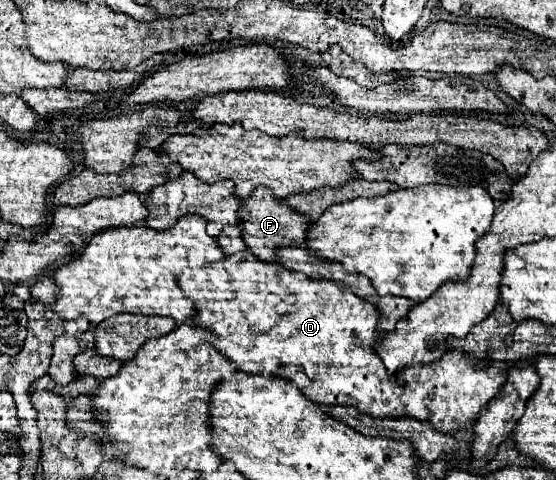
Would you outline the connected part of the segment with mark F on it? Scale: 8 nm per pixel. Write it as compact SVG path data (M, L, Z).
M258 188L246 200L242 200L242 236L248 250L262 262L274 262L278 248L282 246L302 246L306 248L306 232L310 230L310 220L298 214L280 198L272 194L270 188Z

